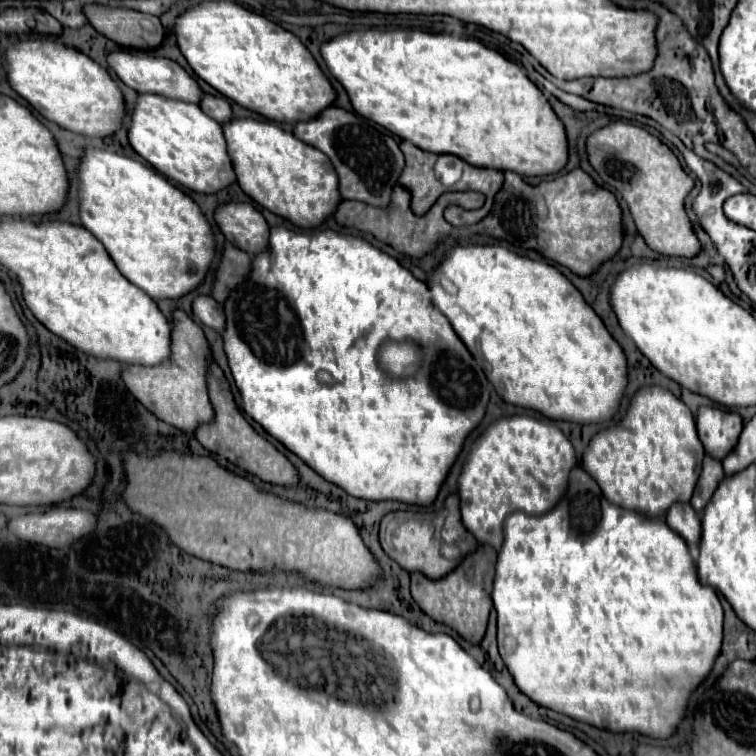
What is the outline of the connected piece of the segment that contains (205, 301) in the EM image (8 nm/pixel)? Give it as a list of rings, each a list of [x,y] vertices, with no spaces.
[[[196,297],[194,299],[194,315],[210,329],[218,331],[218,333],[224,333],[226,329],[226,317],[224,317],[224,307],[214,301],[212,297]]]

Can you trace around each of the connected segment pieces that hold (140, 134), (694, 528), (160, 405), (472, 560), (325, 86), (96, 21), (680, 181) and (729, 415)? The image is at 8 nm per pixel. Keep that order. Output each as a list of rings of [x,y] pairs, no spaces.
[[[142,93],[130,119],[128,139],[134,151],[142,155],[156,171],[186,189],[212,195],[236,181],[222,127],[198,105]]]
[[[676,503],[676,505],[672,505],[668,515],[666,515],[666,523],[686,543],[698,545],[698,539],[702,535],[702,525],[700,525],[700,519],[698,519],[696,511],[690,507],[690,503],[686,503],[686,505],[678,505]]]
[[[176,311],[174,325],[172,325],[170,359],[158,367],[130,365],[122,373],[122,379],[126,379],[128,391],[146,409],[150,409],[158,419],[166,421],[168,425],[180,431],[194,433],[200,425],[206,425],[214,419],[214,409],[212,409],[212,403],[208,397],[208,385],[206,385],[206,373],[208,373],[210,359],[212,359],[212,351],[210,351],[210,345],[200,325],[196,325],[184,311]]]
[[[482,545],[476,553],[468,555],[458,569],[450,575],[430,581],[422,577],[422,573],[412,573],[412,599],[418,607],[432,617],[434,621],[452,627],[462,639],[478,645],[486,633],[488,615],[492,609],[492,583],[494,583],[494,567],[496,567],[496,551],[488,545]]]
[[[230,1],[190,7],[176,19],[176,39],[194,73],[230,101],[276,123],[308,121],[336,101],[336,91],[304,43]]]
[[[88,5],[86,17],[90,25],[126,49],[152,51],[164,41],[164,27],[158,17],[138,13],[132,9],[108,9],[102,5]]]
[[[614,121],[608,127],[592,133],[586,149],[590,163],[602,181],[620,191],[622,199],[628,203],[638,233],[644,237],[650,249],[668,257],[686,259],[692,259],[702,251],[684,207],[684,199],[694,189],[694,181],[688,173],[684,173],[678,157],[666,143],[642,127]]]
[[[700,407],[696,427],[706,455],[722,461],[736,447],[744,423],[742,417],[734,411],[718,407]]]

